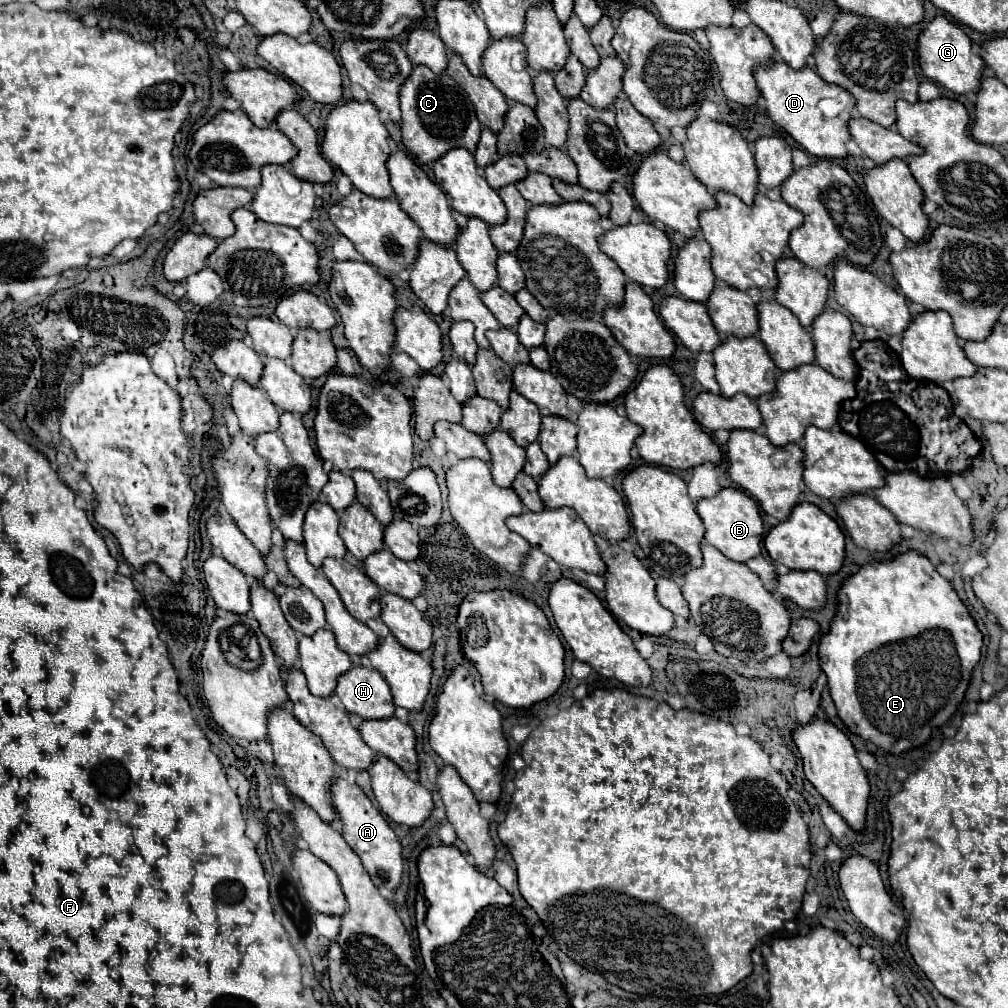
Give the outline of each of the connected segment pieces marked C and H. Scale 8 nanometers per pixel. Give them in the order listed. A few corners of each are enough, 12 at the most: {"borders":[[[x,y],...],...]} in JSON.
{"borders":[[[415,66],[401,86],[403,144],[417,164],[477,148],[473,102]],[[353,666],[335,694],[361,720],[395,712],[389,684],[373,668]]]}

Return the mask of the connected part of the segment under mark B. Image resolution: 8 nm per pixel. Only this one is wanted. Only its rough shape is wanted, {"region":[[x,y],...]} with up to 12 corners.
{"region":[[737,488],[697,502],[705,542],[729,560],[761,554],[763,518]]}

